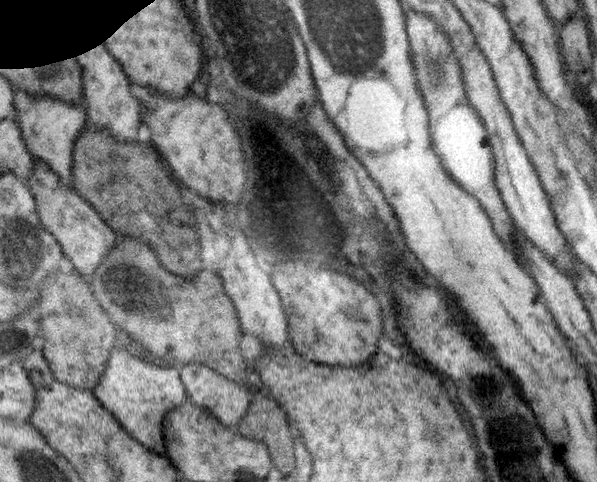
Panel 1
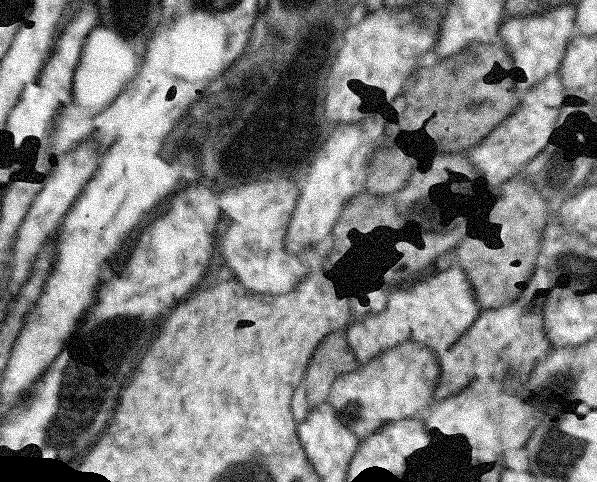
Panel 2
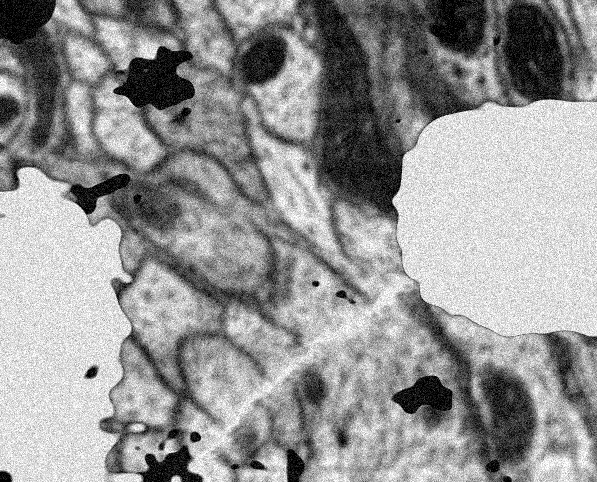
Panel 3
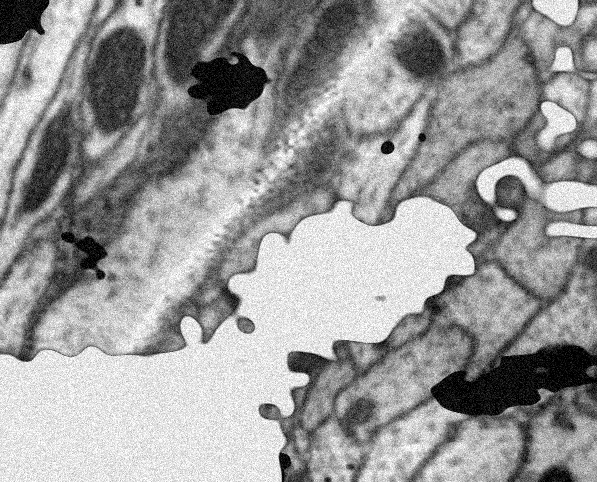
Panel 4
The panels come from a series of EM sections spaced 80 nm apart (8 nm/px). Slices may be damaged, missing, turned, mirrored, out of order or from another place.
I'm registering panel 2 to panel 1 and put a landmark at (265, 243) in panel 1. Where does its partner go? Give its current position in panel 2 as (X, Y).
(292, 171)

